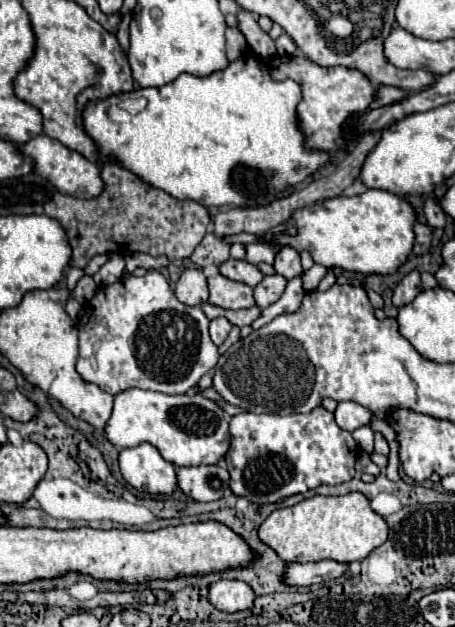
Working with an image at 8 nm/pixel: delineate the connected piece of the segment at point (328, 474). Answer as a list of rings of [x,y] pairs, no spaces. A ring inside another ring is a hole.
[[[318,406],[308,414],[252,414],[242,412],[230,420],[230,450],[226,454],[230,490],[254,504],[278,502],[320,484],[342,484],[354,478],[358,444],[342,430],[334,414]]]

